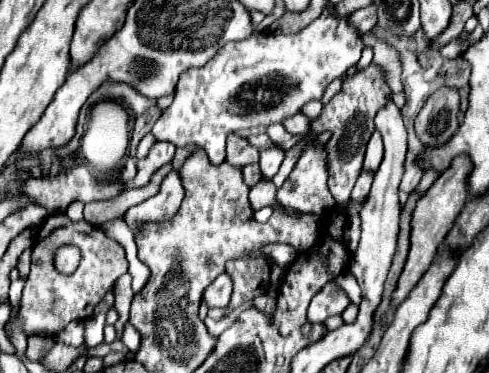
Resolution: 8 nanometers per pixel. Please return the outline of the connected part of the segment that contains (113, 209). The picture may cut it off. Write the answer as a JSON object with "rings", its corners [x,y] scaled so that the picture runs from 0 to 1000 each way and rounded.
{"rings":[[[344,434],[339,445],[331,445],[327,456],[315,461],[315,472],[307,477],[307,488],[294,499],[294,504],[274,504],[274,509],[262,509],[254,520],[245,520],[241,531],[229,531],[229,536],[213,536],[213,542],[180,542],[176,558],[172,558],[172,590],[196,601],[196,606],[209,606],[213,595],[221,590],[233,590],[241,579],[254,579],[254,568],[266,558],[266,552],[278,552],[294,536],[303,536],[307,525],[315,525],[327,504],[327,488],[339,477],[339,466],[352,456],[352,434]]]}

